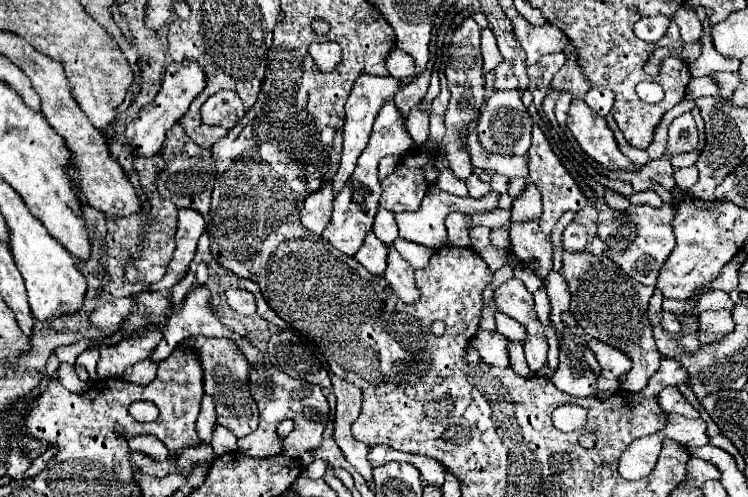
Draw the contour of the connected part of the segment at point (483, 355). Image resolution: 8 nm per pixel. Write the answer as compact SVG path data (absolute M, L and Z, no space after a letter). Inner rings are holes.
M478 330L470 344L478 350L480 360L484 364L508 368L508 338L506 336L502 336L498 332Z

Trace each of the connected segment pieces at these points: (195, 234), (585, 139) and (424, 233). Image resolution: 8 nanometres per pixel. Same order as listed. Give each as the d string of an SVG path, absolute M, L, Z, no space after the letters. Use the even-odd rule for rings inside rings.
M180 210L178 212L176 252L174 252L172 262L168 264L168 272L164 274L164 278L150 286L152 292L170 290L174 284L178 284L184 278L188 264L194 260L196 242L200 238L200 234L204 232L204 228L206 228L204 218L200 214L196 214L194 210Z
M572 100L568 110L568 128L578 140L580 148L606 170L638 170L638 166L618 150L606 120L590 110L584 100Z
M430 186L424 196L424 200L422 200L422 206L416 212L400 212L400 214L394 214L394 218L396 218L396 224L398 224L398 230L400 230L402 238L418 242L418 244L424 244L424 246L428 246L428 248L433 250L438 250L447 244L447 232L443 224L444 218L448 216L448 212L460 210L460 212L472 214L470 216L472 218L470 226L490 226L490 228L496 228L500 224L504 226L510 220L510 210L496 208L496 202L498 202L498 192L490 192L486 198L474 200L470 196L468 198L458 198L458 196L448 194L448 192L438 190L436 186ZM486 210L492 210L492 212L486 212Z

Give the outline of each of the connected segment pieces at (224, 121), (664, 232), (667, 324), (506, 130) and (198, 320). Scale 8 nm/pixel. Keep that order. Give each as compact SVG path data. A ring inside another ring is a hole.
M222 90L214 94L201 107L202 120L210 126L218 124L224 128L234 128L244 118L244 114L246 108L240 96L232 90Z
M604 194L604 200L596 202L598 210L598 238L608 246L604 248L604 256L614 260L622 270L642 282L644 286L656 286L658 272L670 252L674 250L674 230L672 230L672 220L674 220L674 206L666 204L662 208L650 208L650 206L630 206L628 212L614 212L612 208L626 208L628 200L622 198L620 194Z
M665 310L662 312L661 325L664 330L671 334L678 333L681 327L675 315Z
M496 90L484 104L480 122L478 122L478 138L486 152L494 154L520 154L524 156L530 148L532 140L532 118L520 100L520 92L516 90Z
M198 286L198 288L194 288L192 292L188 292L182 310L174 310L174 312L172 312L172 316L170 316L170 320L168 320L168 324L166 324L166 330L164 330L164 338L162 338L162 342L154 348L154 352L150 354L150 360L156 360L156 364L160 364L162 360L166 360L166 358L174 352L174 348L176 348L182 340L186 340L186 338L190 338L190 336L232 338L232 340L244 350L244 354L246 354L246 358L248 358L248 362L250 362L252 366L264 364L264 362L262 362L262 354L260 354L260 350L258 350L254 344L250 344L248 340L242 340L240 336L236 336L234 332L230 332L230 330L214 316L214 312L212 312L212 308L210 308L210 292L208 292L206 286Z

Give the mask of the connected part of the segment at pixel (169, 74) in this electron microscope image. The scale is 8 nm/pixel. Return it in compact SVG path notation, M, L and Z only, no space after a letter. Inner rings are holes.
M194 60L184 62L172 62L164 70L162 88L156 100L140 110L140 114L126 126L126 134L132 138L132 146L136 148L138 156L154 156L166 138L166 132L188 112L190 102L204 90L206 86L206 74L202 72L200 64L194 64Z

